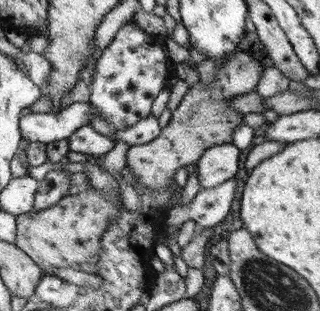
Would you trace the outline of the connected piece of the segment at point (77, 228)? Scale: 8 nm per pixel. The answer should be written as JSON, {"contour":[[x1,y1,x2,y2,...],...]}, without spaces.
{"contour":[[89,188,75,195,67,194,48,209,17,215,16,244,40,266,44,275,53,275,45,273,62,267,97,273,103,231,119,217,117,199,114,192,109,194]]}

